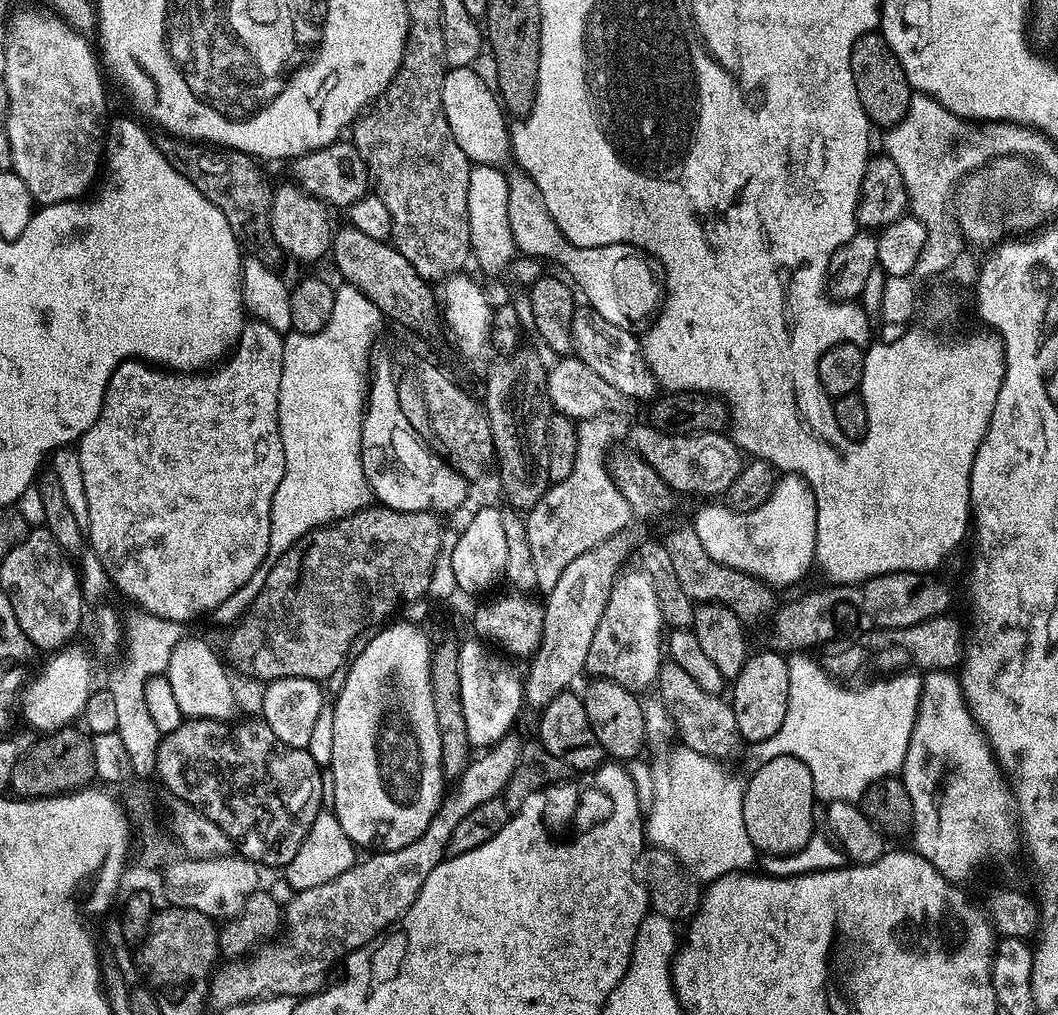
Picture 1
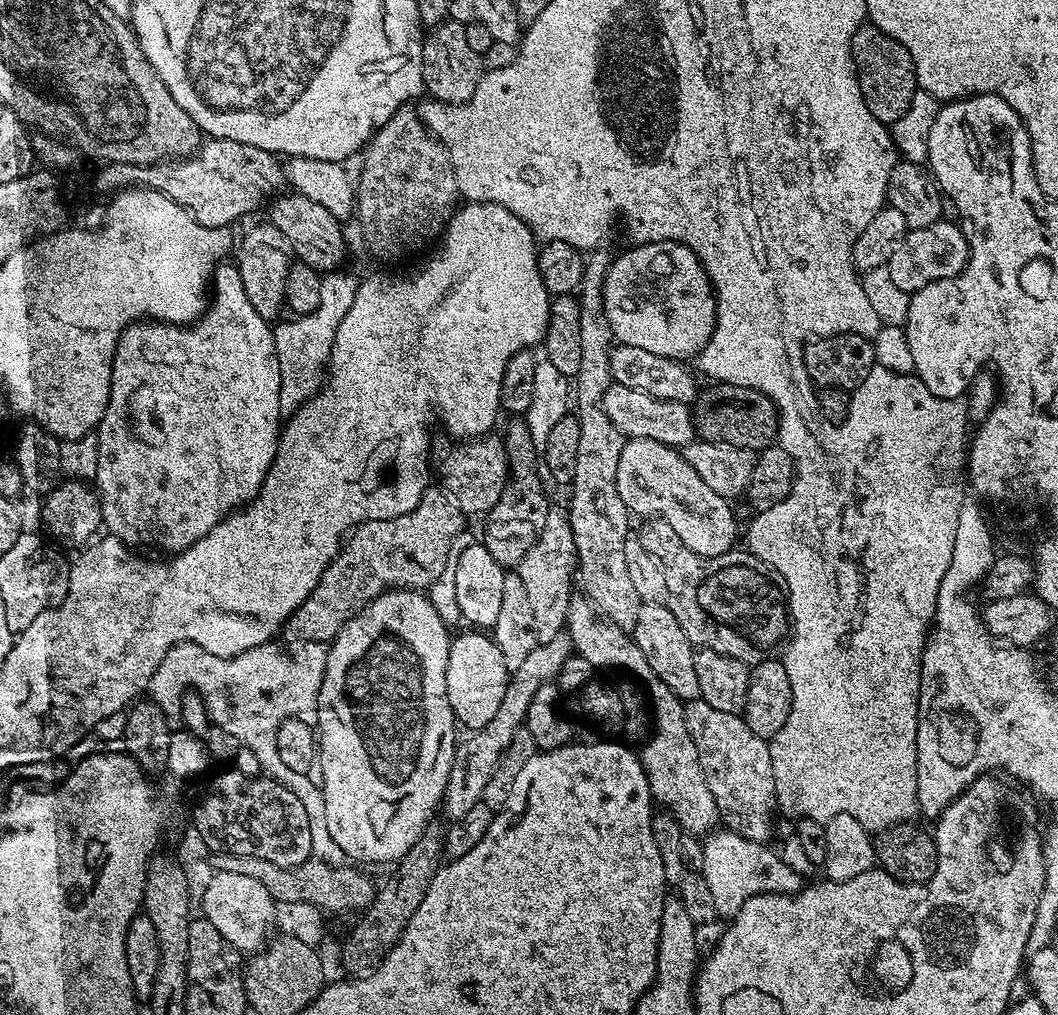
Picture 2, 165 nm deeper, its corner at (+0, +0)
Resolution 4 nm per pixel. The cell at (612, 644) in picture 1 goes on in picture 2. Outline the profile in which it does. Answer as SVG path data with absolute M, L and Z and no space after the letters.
M604 250L589 251L578 289L582 314L582 370L578 370L574 377L574 408L580 417L582 435L578 442L578 466L574 466L574 478L570 485L572 501L566 507L566 515L576 543L578 584L584 587L583 595L605 620L617 628L631 630L638 622L642 602L626 567L630 513L626 502L622 502L622 494L618 494L616 481L618 458L622 458L626 437L614 426L604 409L604 395L614 383L610 370L614 337L604 305L604 279L612 262L613 257L607 256Z

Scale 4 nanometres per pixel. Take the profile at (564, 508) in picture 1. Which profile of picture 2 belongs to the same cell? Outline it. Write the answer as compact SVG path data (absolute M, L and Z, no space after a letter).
M549 511L542 534L526 550L520 559L518 571L522 582L526 582L526 594L530 597L530 607L534 614L534 626L541 641L553 640L561 635L568 620L568 603L574 598L574 573L577 571L576 543L571 522L563 511Z

